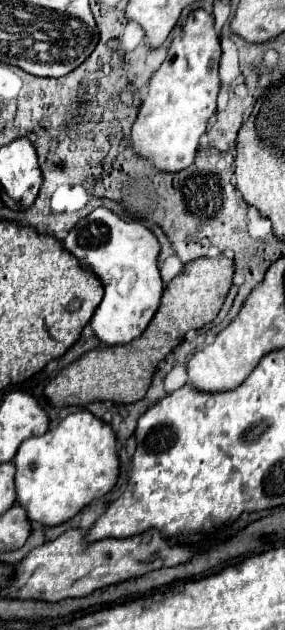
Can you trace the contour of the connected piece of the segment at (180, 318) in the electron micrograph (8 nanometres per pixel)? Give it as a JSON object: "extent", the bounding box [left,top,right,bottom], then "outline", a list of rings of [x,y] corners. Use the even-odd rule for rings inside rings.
{"extent":[45,258,233,408],"outline":[[[199,258],[183,266],[183,272],[175,276],[163,290],[161,306],[153,316],[153,322],[145,332],[129,344],[121,346],[99,346],[79,360],[71,362],[63,372],[59,372],[47,386],[45,396],[55,408],[77,406],[85,408],[91,402],[115,402],[133,404],[141,400],[151,384],[157,364],[183,340],[185,332],[203,328],[215,320],[225,296],[233,282],[233,260],[221,258]]]}

